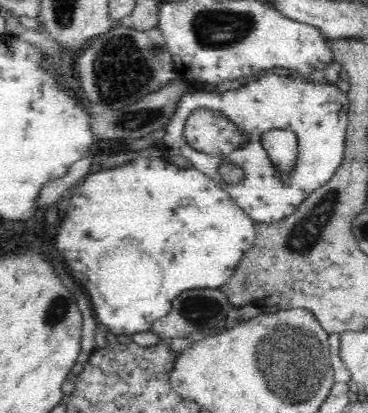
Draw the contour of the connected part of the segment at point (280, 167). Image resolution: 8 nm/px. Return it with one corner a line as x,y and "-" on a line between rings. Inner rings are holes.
273,130
263,136
261,144
280,175
287,178
295,168
297,136
291,131

